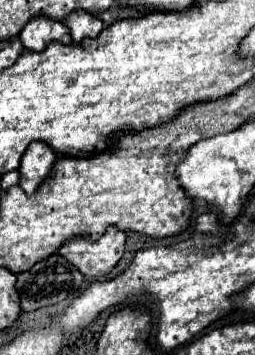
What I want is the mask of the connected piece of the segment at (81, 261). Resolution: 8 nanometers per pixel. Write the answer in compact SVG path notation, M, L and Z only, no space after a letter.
M108 228L104 236L96 242L88 242L84 238L68 240L58 254L72 262L84 276L96 278L112 272L112 268L120 262L124 254L126 234L118 228Z

